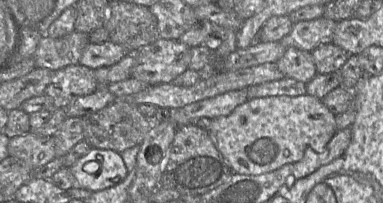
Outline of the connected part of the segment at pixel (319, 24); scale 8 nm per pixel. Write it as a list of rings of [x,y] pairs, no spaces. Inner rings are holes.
[[[324,16],[295,23],[289,34],[279,42],[286,48],[295,47],[311,52],[315,48],[332,43],[336,21]]]

